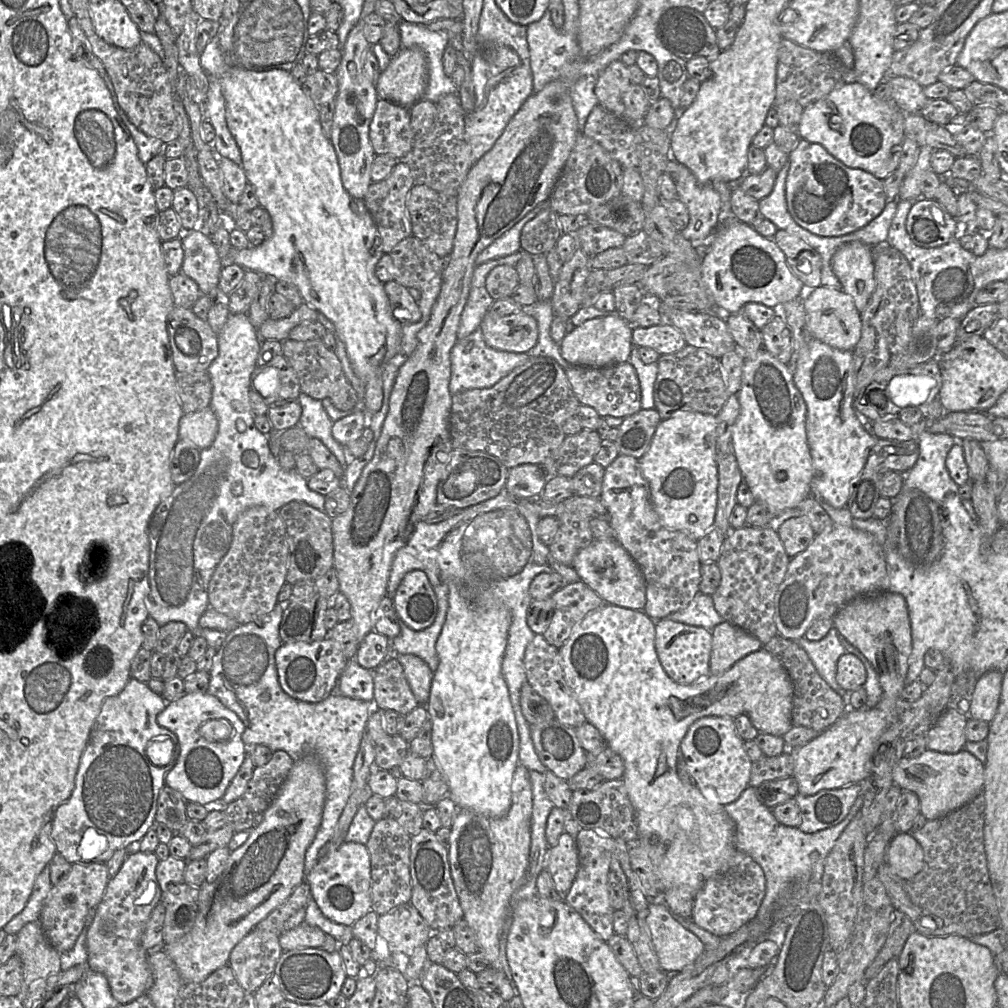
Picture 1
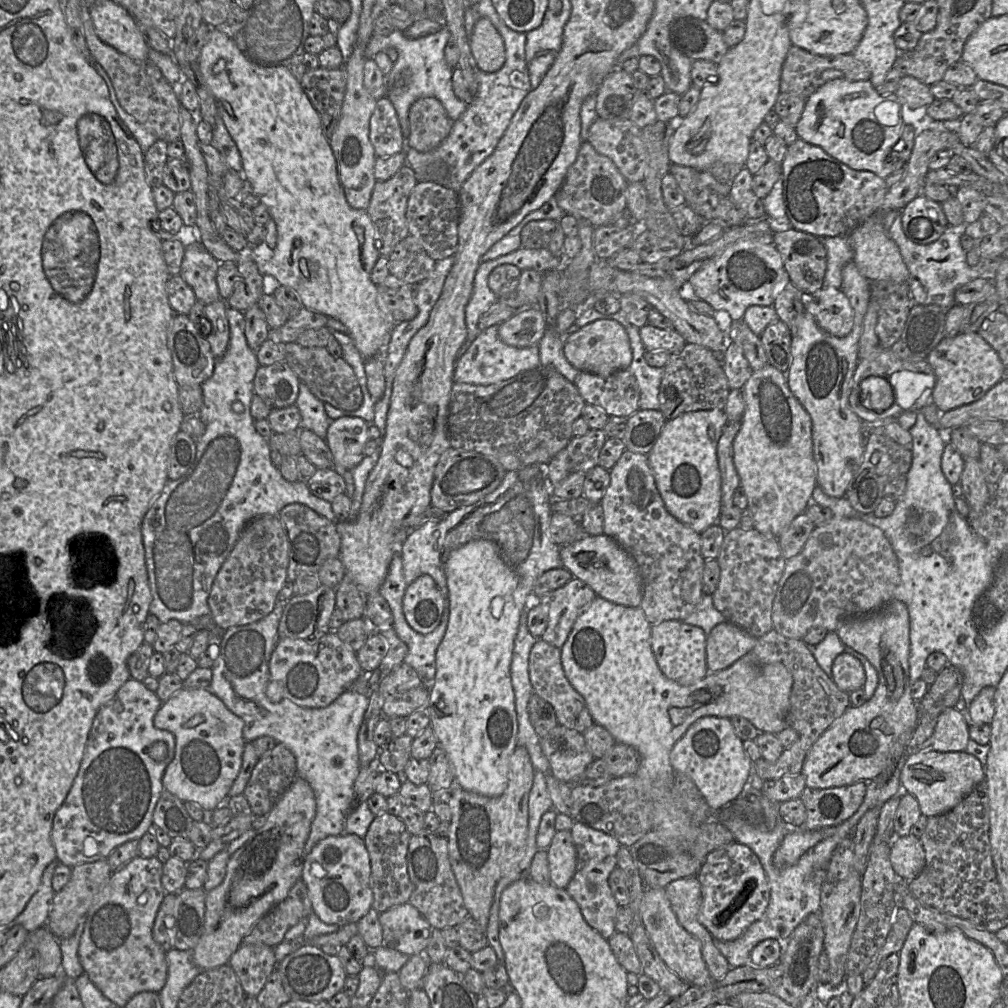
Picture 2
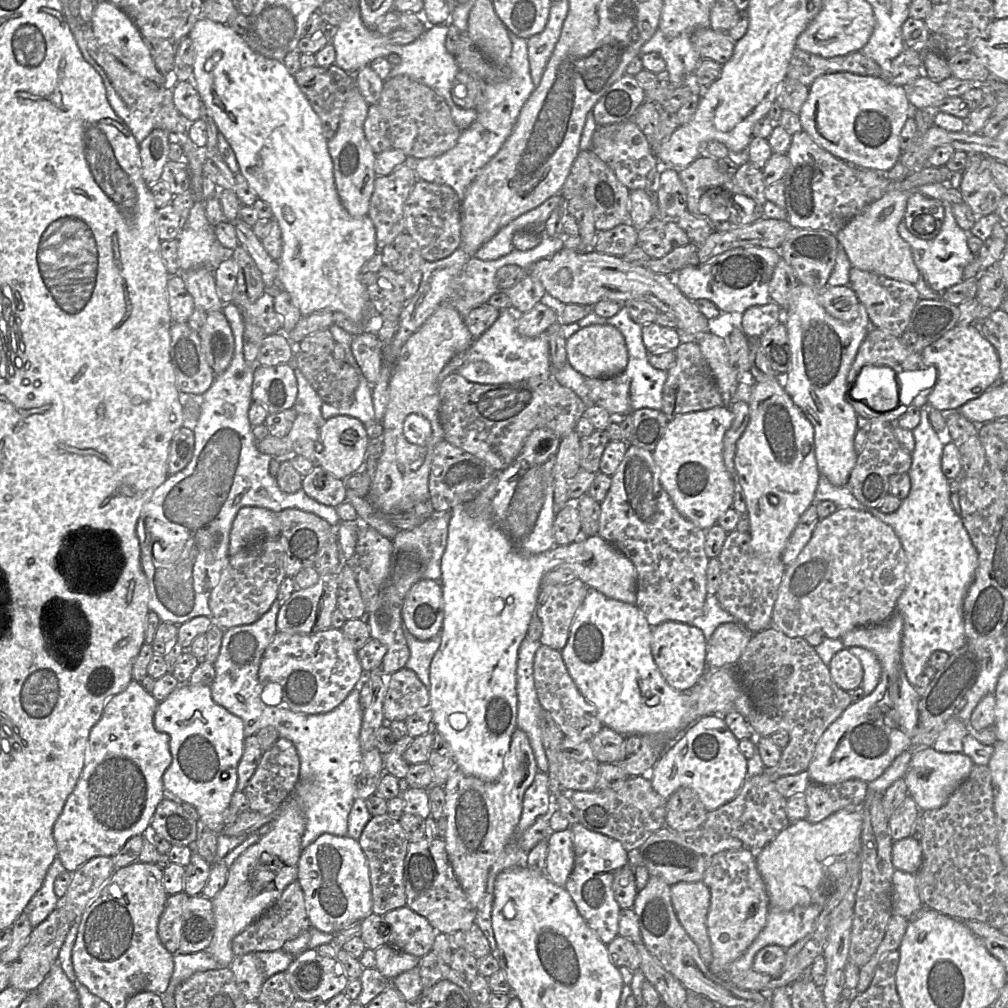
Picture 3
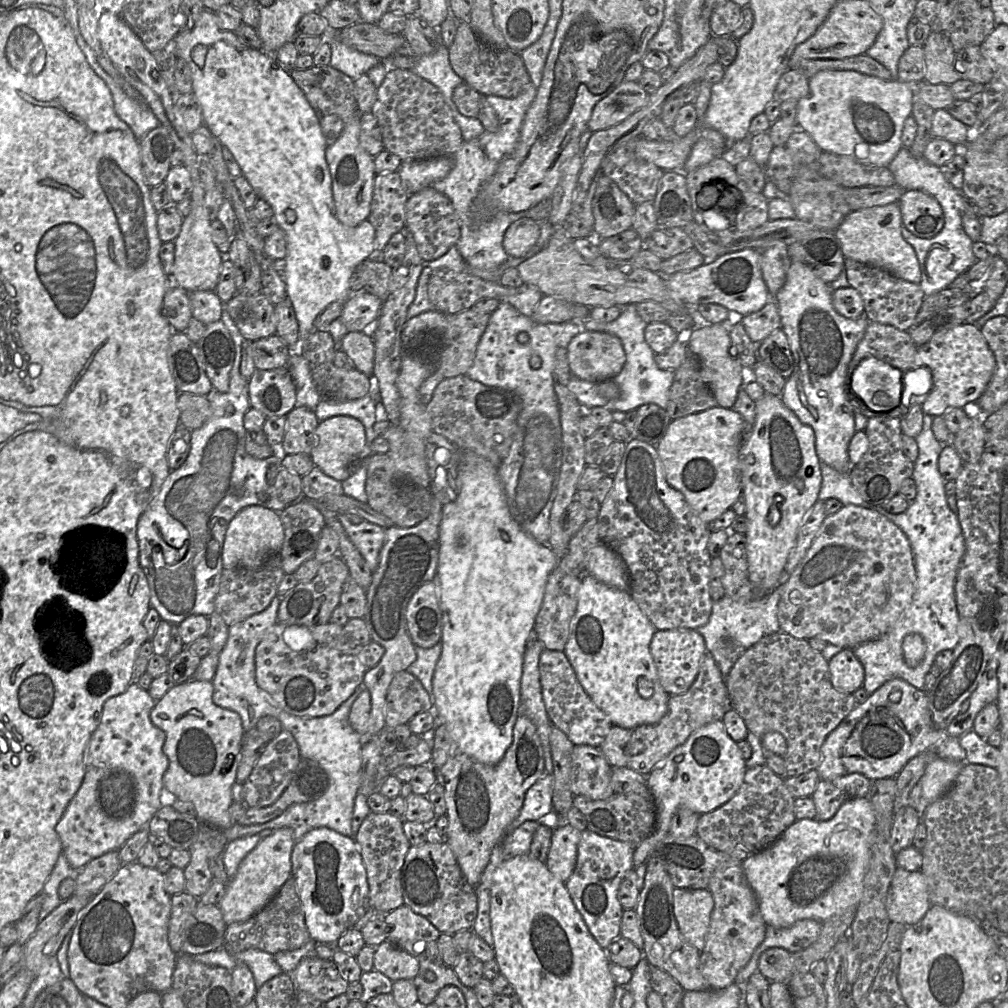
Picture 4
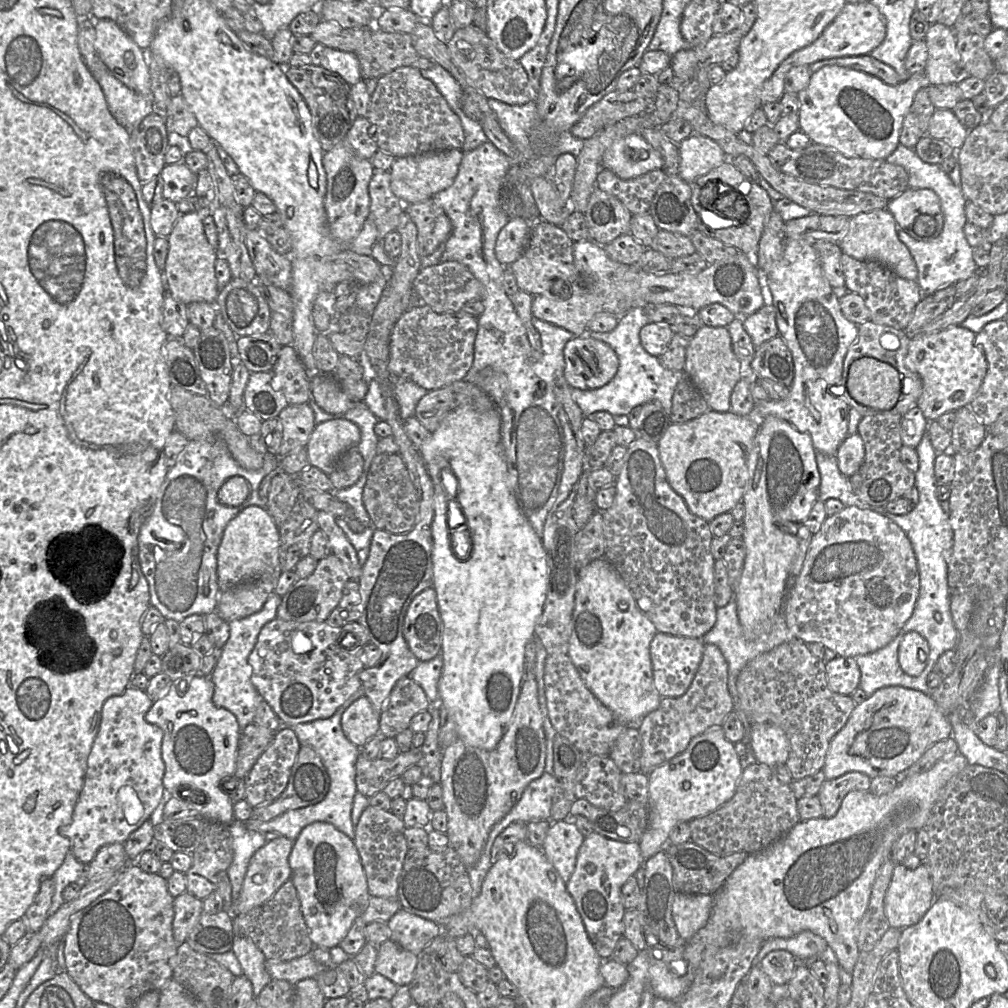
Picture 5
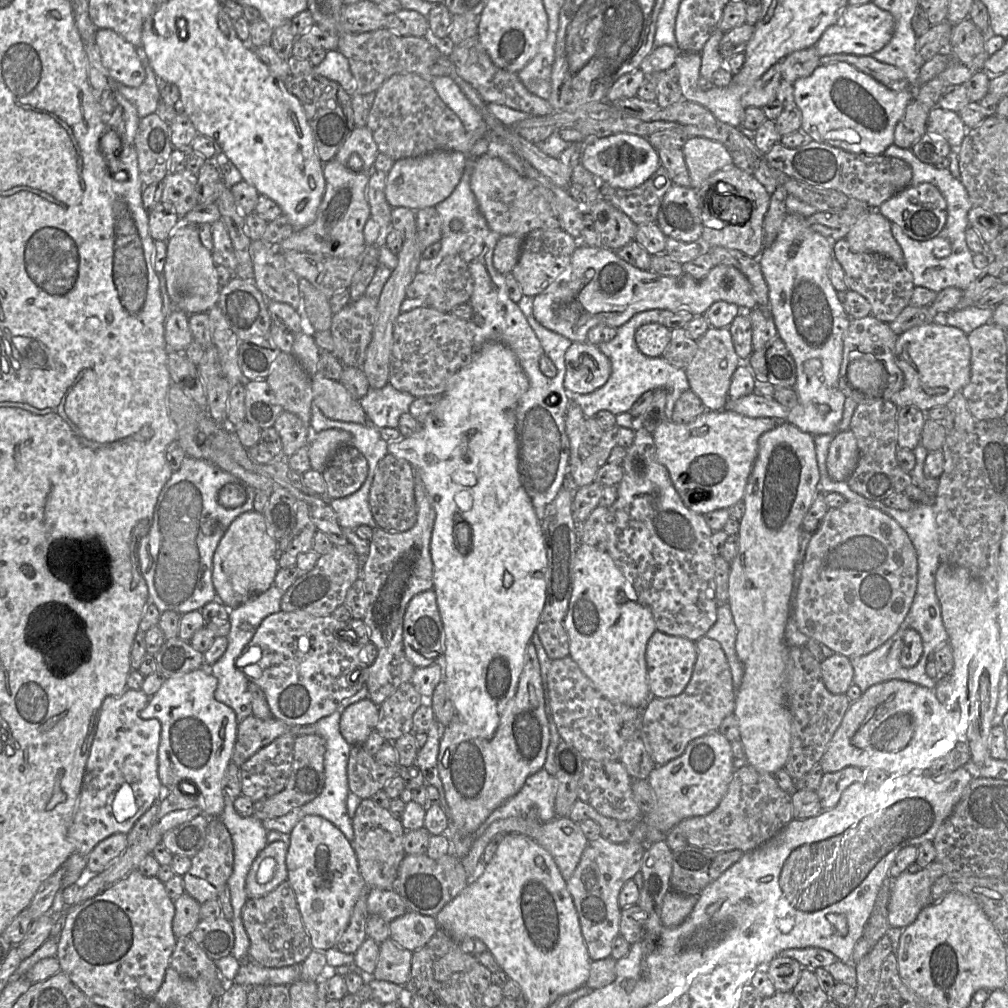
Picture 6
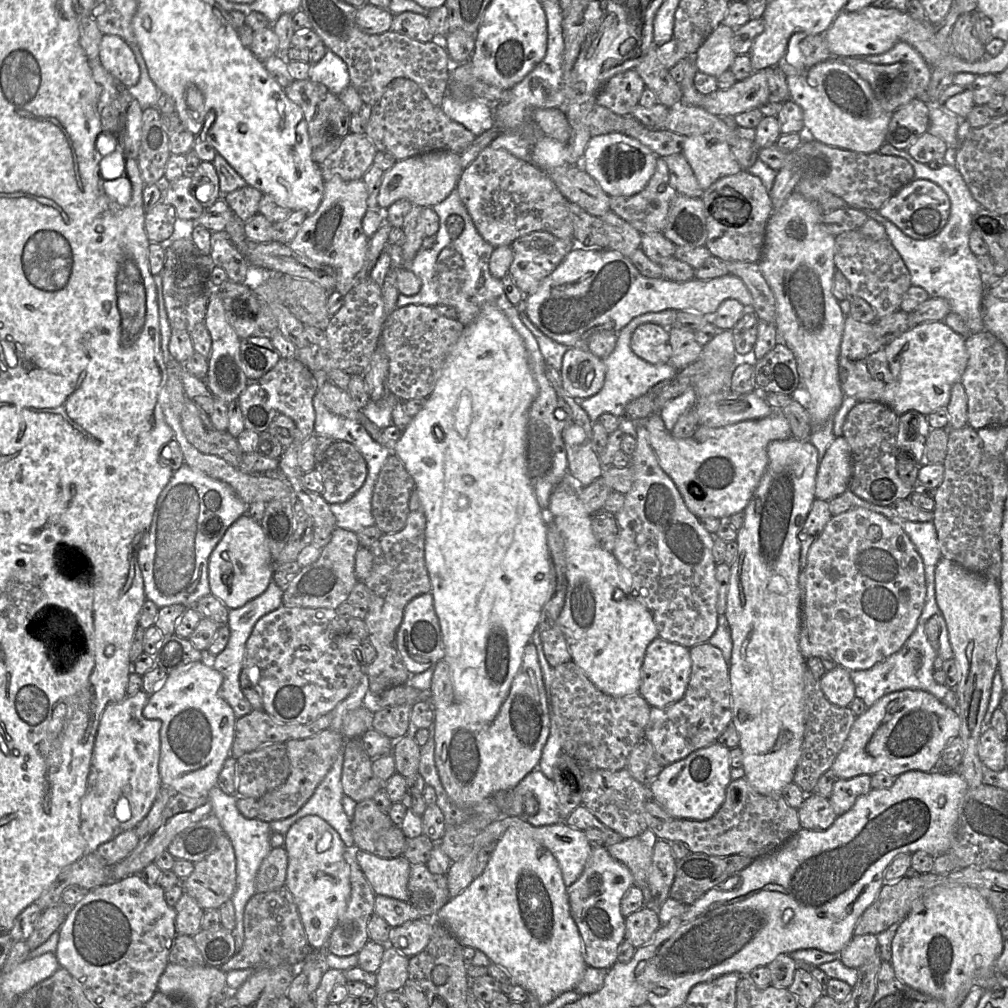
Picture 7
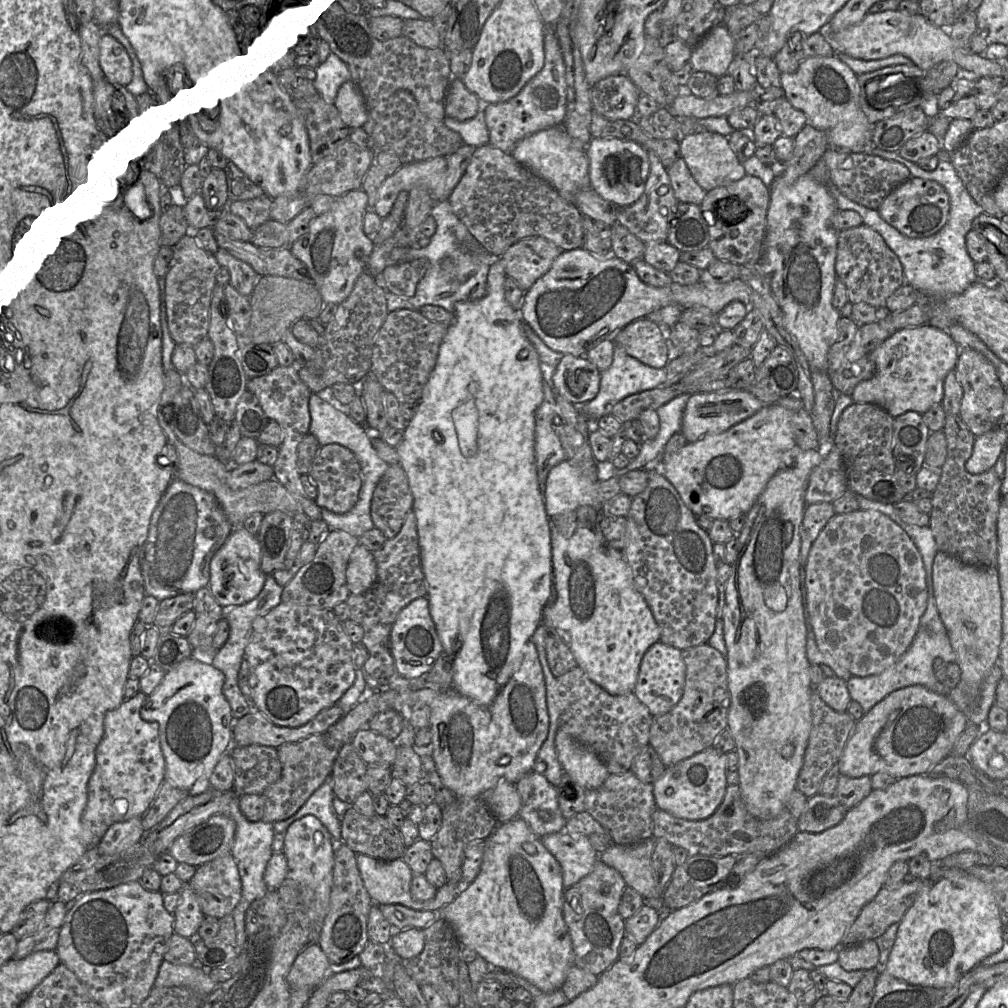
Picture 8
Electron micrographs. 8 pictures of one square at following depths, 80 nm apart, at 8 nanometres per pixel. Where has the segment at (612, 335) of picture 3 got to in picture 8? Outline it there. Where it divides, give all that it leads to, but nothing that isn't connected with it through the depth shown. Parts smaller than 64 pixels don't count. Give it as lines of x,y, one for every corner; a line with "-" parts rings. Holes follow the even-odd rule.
565,354
551,377
555,392
577,406
597,396
602,372
586,356

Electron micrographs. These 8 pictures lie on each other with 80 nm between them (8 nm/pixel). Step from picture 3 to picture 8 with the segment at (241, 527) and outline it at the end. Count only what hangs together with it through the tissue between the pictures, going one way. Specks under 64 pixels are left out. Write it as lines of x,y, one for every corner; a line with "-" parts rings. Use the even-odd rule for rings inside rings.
243,526
233,527
231,533
227,537
223,545
217,550
217,552
213,555
210,561
210,576
209,576
208,585
212,595
214,596
214,598
216,599
216,601
222,608
230,609
232,607
237,607
253,600
261,592
264,586
266,577
267,575
263,573
261,570
261,548
260,548
260,544
258,542
256,535
250,534

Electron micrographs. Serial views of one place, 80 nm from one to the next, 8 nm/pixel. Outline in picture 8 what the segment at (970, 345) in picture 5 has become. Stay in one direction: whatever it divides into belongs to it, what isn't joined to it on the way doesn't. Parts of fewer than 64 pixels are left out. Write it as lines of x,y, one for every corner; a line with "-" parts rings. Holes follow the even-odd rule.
929,324
897,330
870,353
869,357
875,365
875,373
870,379
857,384
850,396
855,403
877,404
894,418
908,411
922,415
932,406
942,404
944,380
947,374
956,368
960,350
948,331

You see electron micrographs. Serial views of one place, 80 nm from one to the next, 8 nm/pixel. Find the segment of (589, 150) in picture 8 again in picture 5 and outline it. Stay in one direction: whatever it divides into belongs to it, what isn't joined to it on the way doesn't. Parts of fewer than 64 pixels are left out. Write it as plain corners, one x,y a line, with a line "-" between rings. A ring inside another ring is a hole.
633,133
616,140
604,153
602,167
628,180
663,169
664,160
641,135

